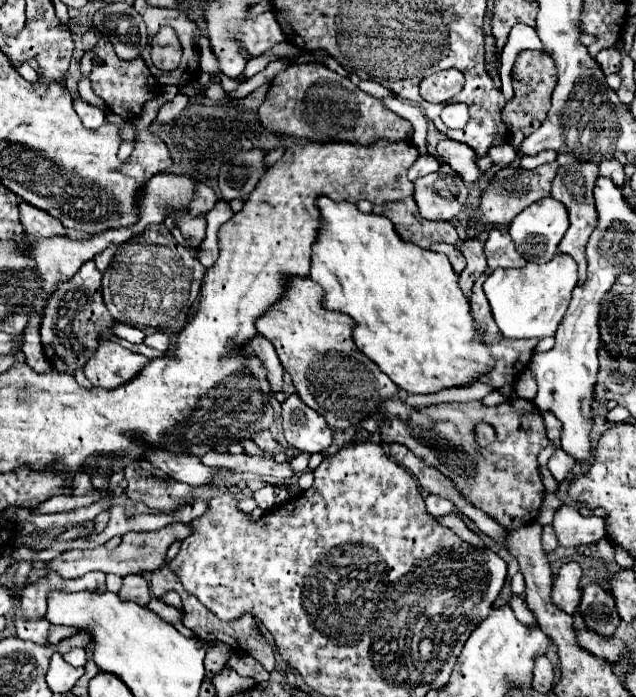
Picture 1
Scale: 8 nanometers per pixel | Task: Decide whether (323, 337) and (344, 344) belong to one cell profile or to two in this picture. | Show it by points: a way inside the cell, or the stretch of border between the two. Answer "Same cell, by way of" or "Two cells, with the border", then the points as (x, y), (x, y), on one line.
Same cell, by way of (335, 343)

